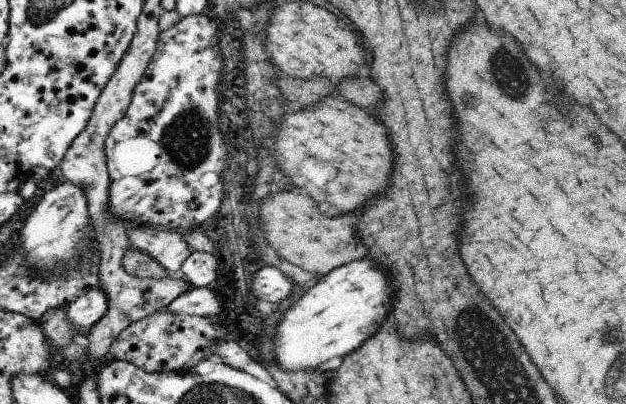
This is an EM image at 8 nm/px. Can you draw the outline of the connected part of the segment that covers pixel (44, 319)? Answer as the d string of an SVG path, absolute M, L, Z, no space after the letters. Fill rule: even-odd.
M60 306L58 309L49 309L38 320L42 333L47 337L48 341L53 343L56 350L67 347L69 343L73 342L75 335L87 336L90 331L90 329L79 331L73 323L67 321L66 312L67 308L65 306Z

